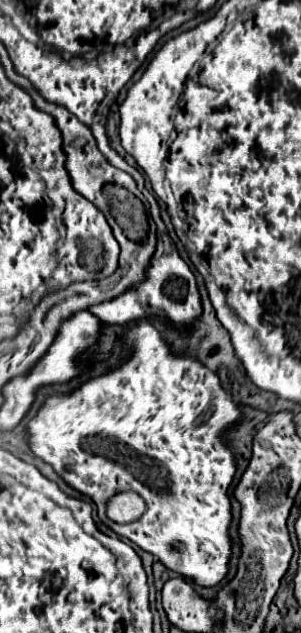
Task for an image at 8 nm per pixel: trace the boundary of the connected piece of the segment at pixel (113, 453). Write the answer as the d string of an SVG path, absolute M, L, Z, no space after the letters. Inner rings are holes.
M139 322L139 326L131 328L125 342L133 350L125 364L109 374L87 380L67 396L45 400L37 416L27 424L31 450L37 458L51 464L71 488L89 496L97 504L103 524L115 534L155 554L169 570L193 578L201 586L215 586L227 574L231 554L231 498L227 488L235 474L233 454L221 436L239 420L239 410L221 388L215 372L197 360L173 356L149 322ZM117 492L137 492L147 504L145 514L129 524L107 520L105 502Z

